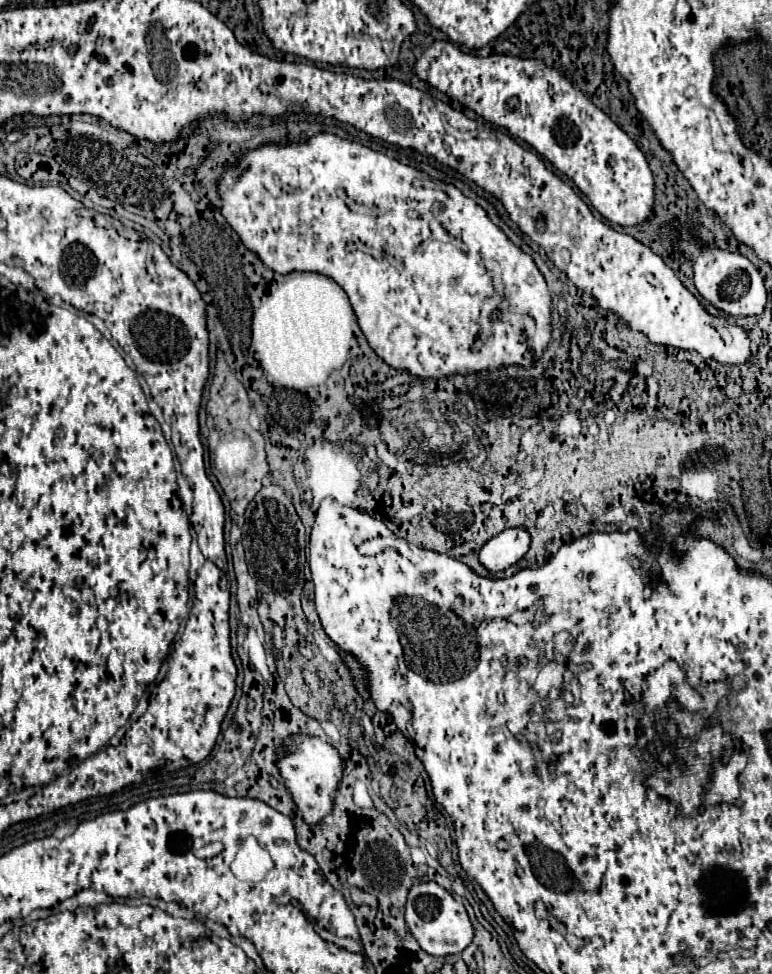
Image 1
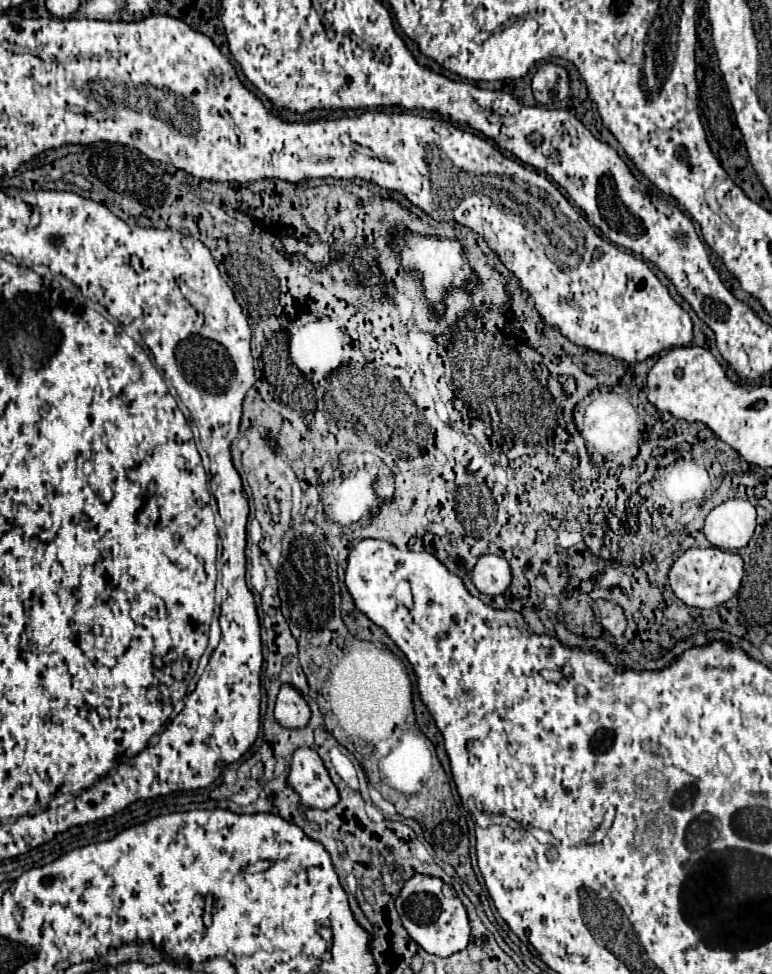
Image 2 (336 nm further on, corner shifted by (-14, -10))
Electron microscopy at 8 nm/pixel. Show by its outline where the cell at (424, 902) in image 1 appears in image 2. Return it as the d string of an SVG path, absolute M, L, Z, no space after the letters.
M416 873L410 877L400 895L396 897L396 911L402 919L404 929L408 935L428 953L438 955L438 957L450 957L456 951L466 949L468 939L470 939L470 923L466 909L462 901L456 897L456 893L446 895L444 893L444 881L438 877L428 877Z

